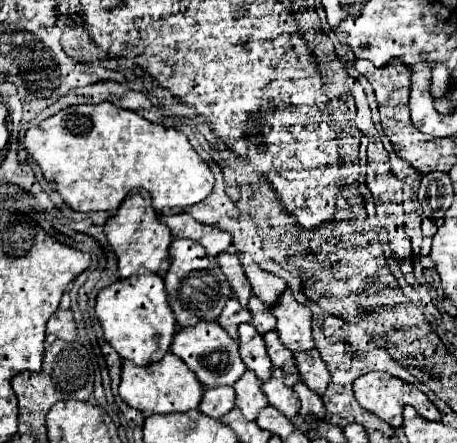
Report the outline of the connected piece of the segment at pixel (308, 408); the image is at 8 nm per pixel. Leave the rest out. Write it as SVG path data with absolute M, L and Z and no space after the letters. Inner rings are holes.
M298 382L298 384L294 386L294 392L298 394L298 398L300 398L300 402L302 402L300 416L310 416L310 418L316 418L316 420L324 420L324 416L326 416L324 402L322 402L322 398L320 398L316 392L312 392L312 390L310 390L306 384L302 384L302 382Z

